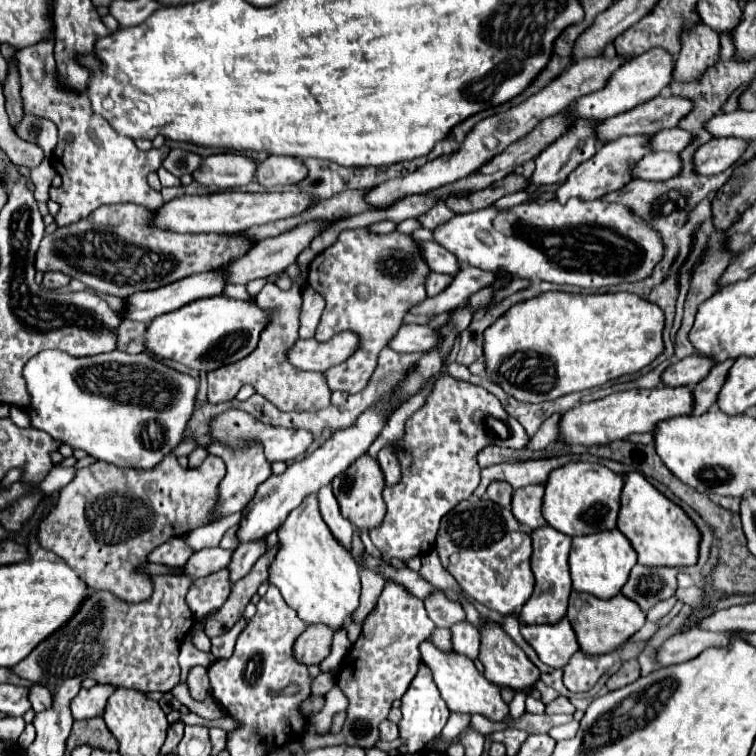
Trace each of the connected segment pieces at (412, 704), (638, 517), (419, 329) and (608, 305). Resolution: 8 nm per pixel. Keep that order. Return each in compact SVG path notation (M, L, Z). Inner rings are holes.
M421 663L419 665L419 671L415 675L415 679L411 681L411 687L407 689L407 693L401 697L401 711L403 711L403 719L399 723L399 731L401 731L401 739L405 739L407 743L399 749L403 755L405 753L417 753L423 749L423 745L433 739L435 735L439 735L449 719L449 709L447 705L443 703L441 695L439 695L439 689L433 681L433 675L431 675L431 669Z
M637 471L627 473L621 491L619 531L629 539L639 555L639 563L647 567L689 567L697 563L699 531L687 513L663 497L643 475Z
M403 325L395 339L391 339L389 347L397 353L427 353L439 345L439 339L439 333L429 325Z
M549 291L513 305L489 329L485 329L487 373L511 397L527 403L543 403L567 393L601 387L621 375L633 375L651 365L663 351L663 311L655 303L633 293L559 293Z

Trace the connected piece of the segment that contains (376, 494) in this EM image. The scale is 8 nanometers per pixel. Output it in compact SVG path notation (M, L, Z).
M367 453L361 455L359 459L355 459L351 463L351 467L347 467L345 473L337 475L331 481L331 489L333 489L333 495L339 503L339 507L341 507L341 515L345 519L349 519L361 531L369 531L371 527L377 527L383 521L383 515L385 515L385 501L381 497L383 487L385 487L383 471L381 471L377 459L369 457Z

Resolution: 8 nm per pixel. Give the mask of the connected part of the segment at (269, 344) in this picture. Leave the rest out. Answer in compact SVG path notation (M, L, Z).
M293 281L291 289L283 291L275 283L267 283L259 295L255 297L255 303L263 309L273 311L271 323L267 325L267 331L263 331L261 341L257 349L247 355L245 359L231 363L227 367L219 367L211 373L207 373L207 399L209 403L223 403L233 399L243 385L253 385L255 391L265 391L267 399L275 399L275 405L283 411L311 411L311 409L323 409L327 403L331 403L331 389L327 387L325 375L317 371L299 371L287 361L287 351L293 347L293 343L299 339L299 311L301 311L301 285Z

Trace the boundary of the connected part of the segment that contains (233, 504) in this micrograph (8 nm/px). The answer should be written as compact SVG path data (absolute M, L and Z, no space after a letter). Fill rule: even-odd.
M255 441L249 445L243 445L239 449L233 449L233 447L225 447L223 443L209 443L205 447L205 451L209 455L217 455L225 461L227 465L227 475L223 479L223 485L221 485L221 495L219 495L219 505L217 505L217 513L221 517L227 517L231 513L237 513L237 511L243 511L245 505L253 499L257 487L271 475L271 463L267 461L265 453L263 453L263 447Z

